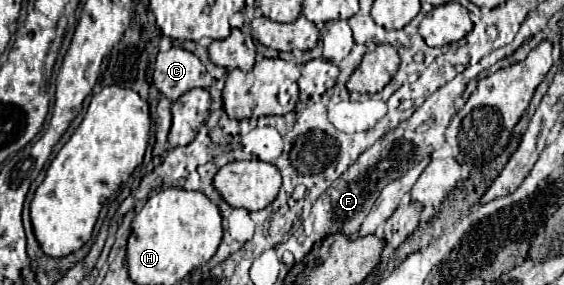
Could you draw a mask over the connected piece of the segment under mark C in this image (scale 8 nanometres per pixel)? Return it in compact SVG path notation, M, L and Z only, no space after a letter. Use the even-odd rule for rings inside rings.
M171 47L169 51L157 55L153 85L163 97L177 101L183 93L195 87L207 89L211 85L211 75L193 53L181 47Z

